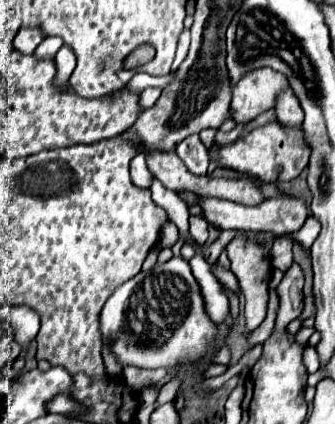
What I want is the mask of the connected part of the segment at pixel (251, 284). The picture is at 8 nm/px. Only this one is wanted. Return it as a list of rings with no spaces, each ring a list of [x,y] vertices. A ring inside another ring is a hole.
[[[238,231],[238,235],[226,245],[226,253],[232,261],[232,273],[238,277],[240,281],[240,287],[242,287],[242,293],[246,297],[246,307],[244,307],[244,317],[246,317],[246,325],[248,329],[256,329],[264,317],[266,317],[266,303],[268,303],[268,283],[270,283],[270,277],[272,277],[272,255],[270,255],[270,249],[272,249],[272,239],[274,239],[274,233],[268,233],[268,231],[262,231],[262,233],[252,233],[252,231]],[[250,237],[266,237],[264,243],[258,243],[258,245],[252,245],[250,247]]]

